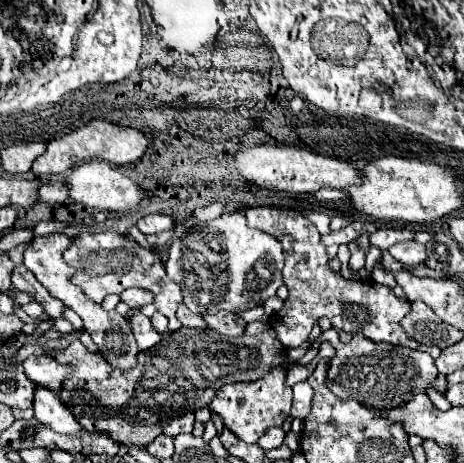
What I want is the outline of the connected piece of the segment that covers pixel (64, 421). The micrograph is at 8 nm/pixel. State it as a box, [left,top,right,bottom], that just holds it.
[34,385,80,433]

